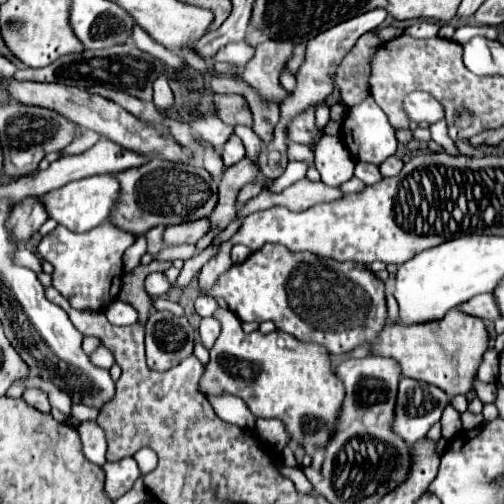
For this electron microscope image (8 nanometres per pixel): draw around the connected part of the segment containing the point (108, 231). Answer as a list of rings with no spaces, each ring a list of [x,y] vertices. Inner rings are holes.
[[[104,223],[86,233],[74,233],[58,225],[52,233],[42,237],[38,245],[38,253],[42,261],[54,265],[52,285],[70,301],[74,309],[102,311],[108,307],[108,303],[116,299],[120,291],[120,279],[124,271],[122,255],[132,243],[134,243],[134,235],[118,229],[112,223]]]

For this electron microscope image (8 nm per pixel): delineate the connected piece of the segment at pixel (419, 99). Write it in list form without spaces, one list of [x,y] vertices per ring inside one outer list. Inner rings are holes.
[[[424,91],[408,93],[402,101],[402,109],[412,123],[420,123],[420,121],[436,123],[444,119],[442,105],[434,97],[430,97],[430,93],[424,93]]]

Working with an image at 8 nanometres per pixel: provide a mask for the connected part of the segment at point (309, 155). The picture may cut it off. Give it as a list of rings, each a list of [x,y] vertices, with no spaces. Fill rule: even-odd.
[[[288,143],[288,157],[290,157],[290,161],[306,161],[308,165],[314,165],[312,149],[298,145],[298,143]]]

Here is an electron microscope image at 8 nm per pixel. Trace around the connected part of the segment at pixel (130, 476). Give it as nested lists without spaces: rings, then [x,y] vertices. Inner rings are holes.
[[[128,457],[124,461],[118,461],[114,465],[110,465],[108,461],[102,465],[106,467],[106,485],[104,485],[104,493],[110,501],[116,501],[120,499],[122,495],[126,495],[134,483],[138,481],[138,477],[142,475],[140,469],[138,469],[138,463]],[[110,467],[110,469],[108,469]]]

